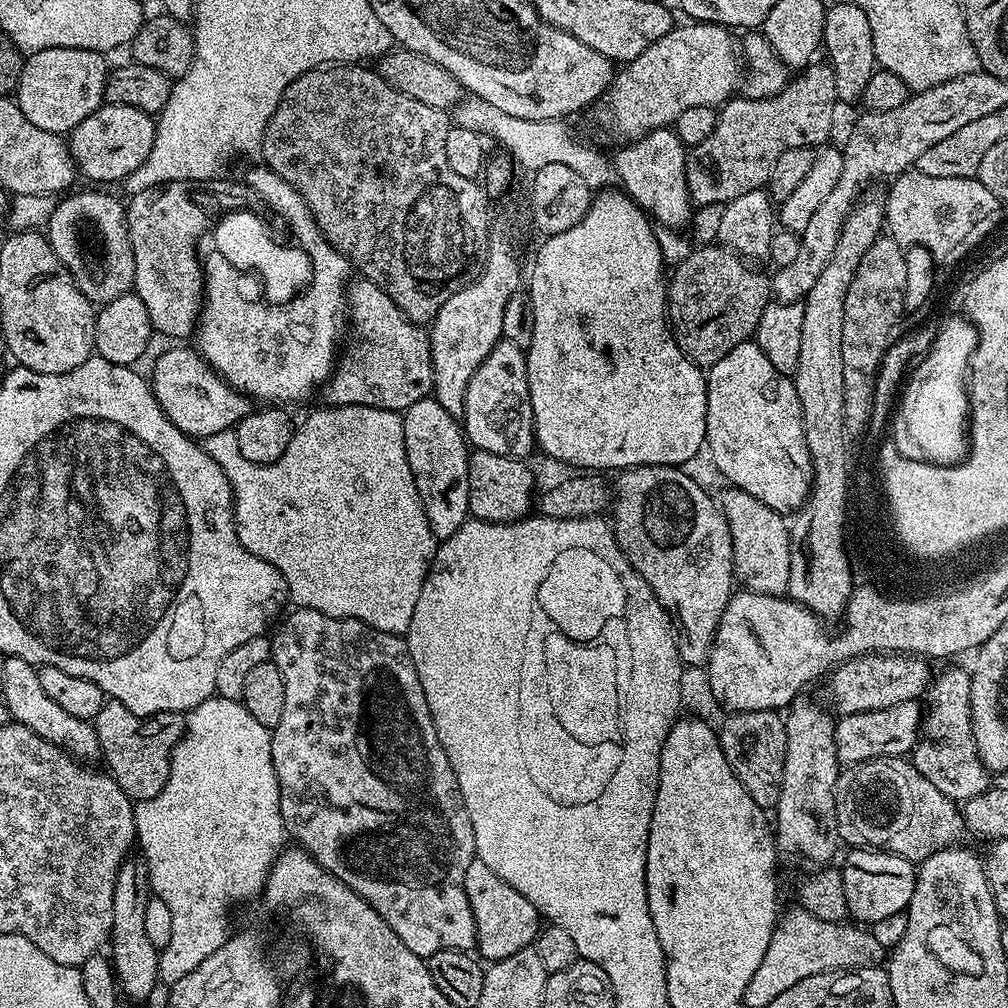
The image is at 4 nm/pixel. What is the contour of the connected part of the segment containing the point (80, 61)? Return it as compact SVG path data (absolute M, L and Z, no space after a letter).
M47 48L31 53L25 59L14 93L16 105L42 130L72 133L82 118L90 118L105 103L104 87L110 64L104 60L107 59L101 53L81 48Z

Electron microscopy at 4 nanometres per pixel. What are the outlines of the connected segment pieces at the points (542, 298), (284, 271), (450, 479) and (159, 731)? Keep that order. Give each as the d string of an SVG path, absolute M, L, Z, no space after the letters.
M615 190L616 192L600 192L597 191L592 198L592 204L586 210L586 214L582 218L578 226L570 226L570 230L566 230L566 234L554 234L547 237L543 241L544 245L536 252L536 261L532 264L532 281L527 281L526 291L530 297L532 305L532 321L534 322L534 338L530 338L530 346L526 349L528 358L528 385L530 386L530 406L534 414L534 426L536 427L536 448L544 451L552 460L557 460L560 464L573 464L576 470L604 470L600 468L616 468L615 470L623 470L625 468L641 468L642 466L650 466L651 464L666 464L669 466L687 465L687 460L695 458L699 452L705 447L708 431L706 430L706 406L708 405L708 381L705 373L697 368L695 364L691 364L682 354L682 350L676 345L676 340L672 337L672 330L668 323L666 315L666 261L659 250L658 240L655 237L655 229L650 218L643 209L639 208L633 200L623 190Z
M232 211L219 217L213 225L213 247L236 269L256 276L269 303L284 305L308 287L312 280L312 260L299 245L276 242L261 218L259 213L246 211Z
M434 398L414 402L414 406L410 406L402 415L410 474L414 474L414 486L418 486L418 498L422 498L424 503L426 522L430 522L430 530L436 535L437 541L442 541L453 536L470 516L468 511L470 445L465 437L461 421L457 417L446 414L446 410L442 410L442 406Z
M105 699L102 710L98 710L94 721L100 756L108 763L106 765L108 775L114 778L114 782L118 782L118 786L122 786L122 790L132 801L152 800L162 790L162 786L166 786L172 751L176 748L176 743L184 737L185 723L185 717L179 712L159 712L157 716L139 716L126 710L122 702Z

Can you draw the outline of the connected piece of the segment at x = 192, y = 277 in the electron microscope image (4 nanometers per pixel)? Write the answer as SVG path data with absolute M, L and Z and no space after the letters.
M165 184L129 197L125 216L134 250L133 289L150 314L153 329L159 335L173 336L176 342L183 341L183 336L191 337L204 302L204 269L201 257L196 257L196 243L201 239L200 212L184 200L184 192Z

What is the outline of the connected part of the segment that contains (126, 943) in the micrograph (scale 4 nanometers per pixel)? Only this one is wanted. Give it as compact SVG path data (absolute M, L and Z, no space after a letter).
M132 854L122 862L114 882L114 918L110 937L110 959L121 993L132 1000L144 1000L160 984L160 954L146 934L146 902L150 895L148 867L143 855Z

